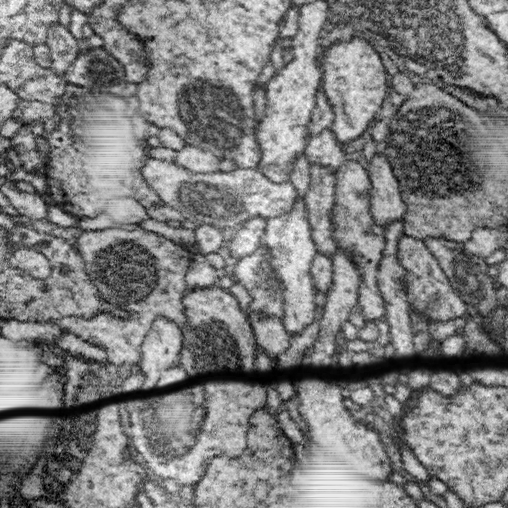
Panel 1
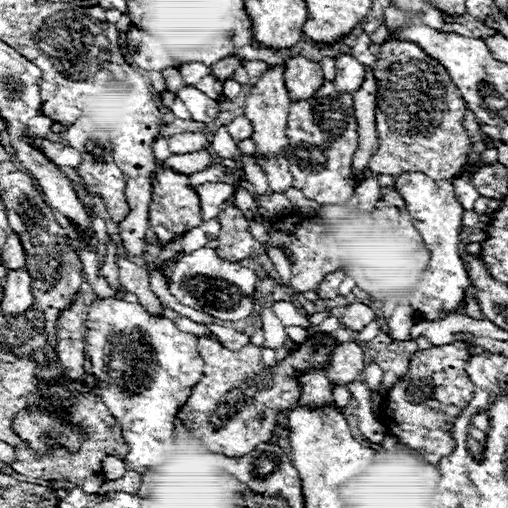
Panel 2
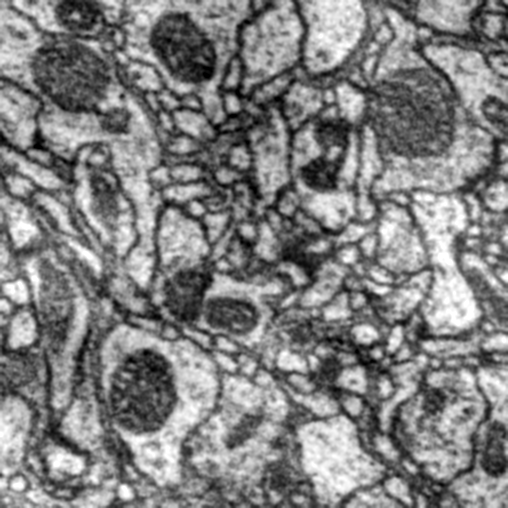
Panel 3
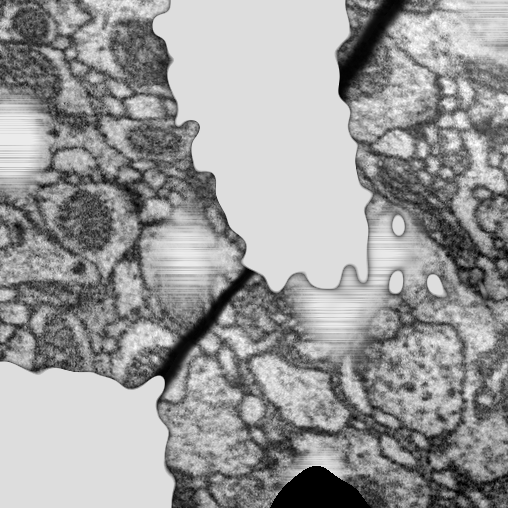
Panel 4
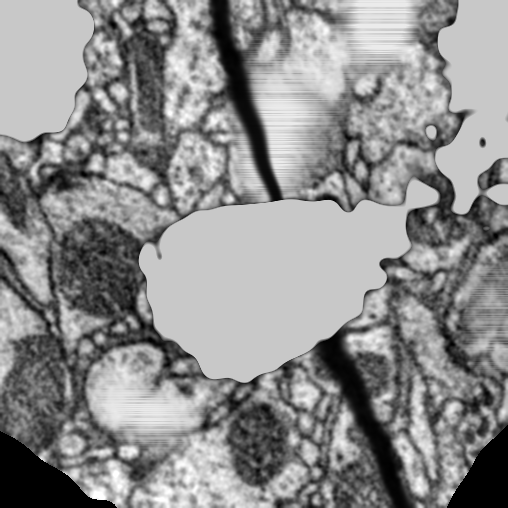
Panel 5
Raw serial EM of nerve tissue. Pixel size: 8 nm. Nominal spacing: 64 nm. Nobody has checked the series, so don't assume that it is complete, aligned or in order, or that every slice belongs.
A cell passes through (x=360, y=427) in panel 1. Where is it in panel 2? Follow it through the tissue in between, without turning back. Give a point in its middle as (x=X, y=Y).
(x=327, y=456)

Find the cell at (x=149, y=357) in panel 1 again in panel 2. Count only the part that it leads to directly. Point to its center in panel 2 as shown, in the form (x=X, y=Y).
(x=83, y=73)

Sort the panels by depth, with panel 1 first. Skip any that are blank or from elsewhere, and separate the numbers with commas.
1, 4, 5, 3, 2

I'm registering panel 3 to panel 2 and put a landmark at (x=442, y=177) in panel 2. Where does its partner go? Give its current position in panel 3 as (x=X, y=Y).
(x=446, y=188)

